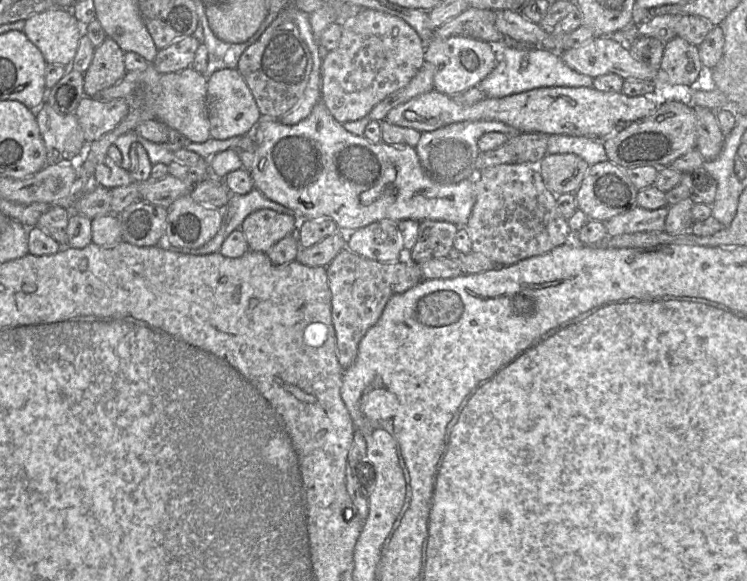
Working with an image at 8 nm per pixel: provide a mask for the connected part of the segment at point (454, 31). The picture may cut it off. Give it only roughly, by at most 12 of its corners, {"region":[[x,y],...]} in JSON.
{"region":[[468,7],[436,28],[457,35],[497,43],[495,10]]}

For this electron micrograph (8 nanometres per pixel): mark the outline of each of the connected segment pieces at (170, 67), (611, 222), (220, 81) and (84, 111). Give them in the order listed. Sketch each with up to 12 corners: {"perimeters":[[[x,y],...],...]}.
{"perimeters":[[[193,36],[159,50],[159,74],[190,67],[200,42]],[[667,206],[634,208],[603,223],[608,237],[665,231]],[[237,68],[208,79],[210,137],[251,133],[261,119]],[[85,96],[74,114],[86,143],[114,130],[129,111],[121,98]]]}

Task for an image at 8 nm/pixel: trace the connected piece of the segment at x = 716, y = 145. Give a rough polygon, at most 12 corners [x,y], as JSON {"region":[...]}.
{"region":[[694,106],[696,149],[704,161],[721,153],[725,135],[716,111]]}

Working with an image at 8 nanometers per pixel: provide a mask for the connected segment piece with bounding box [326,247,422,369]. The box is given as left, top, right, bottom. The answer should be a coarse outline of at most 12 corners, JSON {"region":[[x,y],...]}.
{"region":[[342,249],[326,266],[343,369],[388,300],[422,280],[406,254]]}

